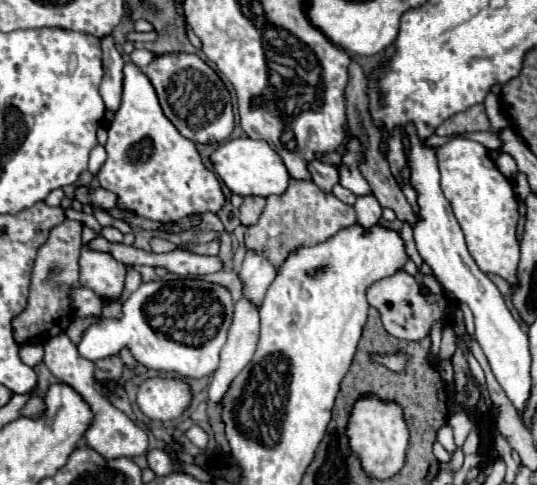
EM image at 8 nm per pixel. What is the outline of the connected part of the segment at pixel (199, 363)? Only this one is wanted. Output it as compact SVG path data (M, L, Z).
M177 279L177 281L155 281L155 283L141 283L141 287L131 293L131 297L123 303L123 319L101 319L99 323L91 325L81 343L79 353L85 359L97 361L121 351L121 347L129 347L133 357L145 365L147 369L157 371L173 371L181 377L209 377L219 365L219 353L225 345L229 323L233 319L233 301L229 289L201 281L201 279Z

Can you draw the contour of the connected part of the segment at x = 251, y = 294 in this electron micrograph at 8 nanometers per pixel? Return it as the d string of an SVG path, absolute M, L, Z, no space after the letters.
M247 251L239 275L241 275L243 283L245 283L243 295L249 301L253 301L255 305L261 305L267 287L275 279L273 263L269 263L269 259L265 259L265 255L261 255L257 251Z

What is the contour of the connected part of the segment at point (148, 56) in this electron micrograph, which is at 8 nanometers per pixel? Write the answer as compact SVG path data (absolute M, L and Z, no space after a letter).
M133 49L133 53L129 55L129 59L139 67L139 69L143 69L143 67L147 67L149 65L149 61L153 61L153 53L149 53L149 51L145 51L145 49Z

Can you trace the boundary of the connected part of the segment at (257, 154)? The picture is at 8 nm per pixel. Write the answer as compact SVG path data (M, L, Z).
M249 137L243 139L231 139L215 149L211 155L215 173L221 177L221 181L237 195L247 197L247 195L283 195L285 187L289 185L289 171L285 163L281 163L281 157L265 143L265 141L255 141Z

